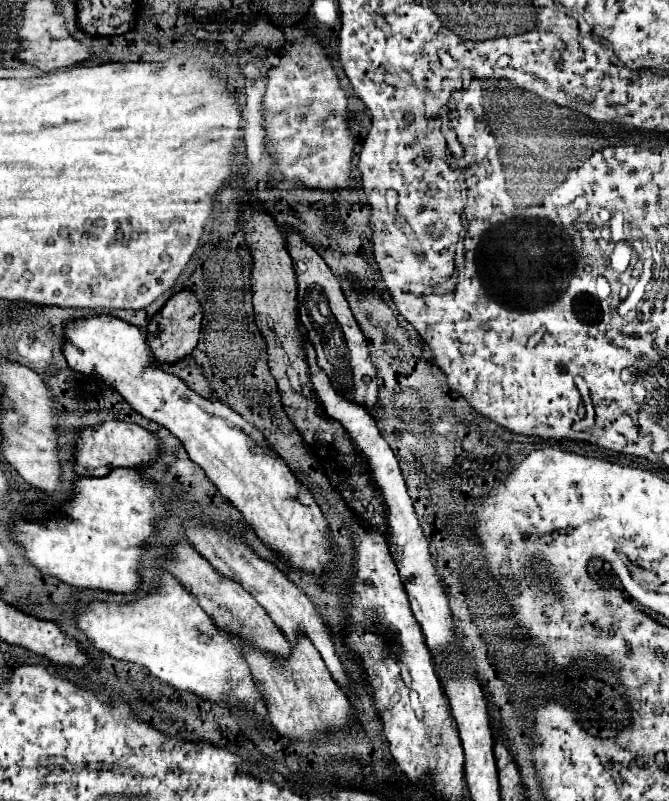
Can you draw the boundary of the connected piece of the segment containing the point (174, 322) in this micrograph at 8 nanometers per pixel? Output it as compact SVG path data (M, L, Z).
M180 290L180 292L172 294L168 298L168 302L164 304L164 308L152 318L152 322L148 324L148 332L146 332L152 354L156 356L156 360L176 362L176 360L182 360L184 356L188 356L198 344L202 316L204 316L204 310L202 310L200 300L196 298L194 290L190 290L190 292Z

